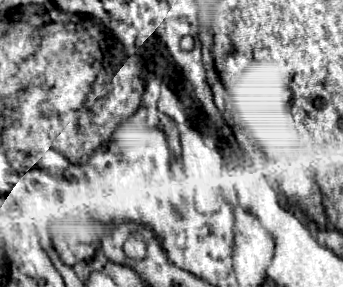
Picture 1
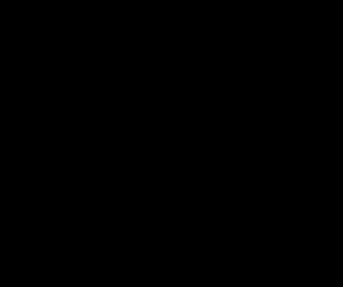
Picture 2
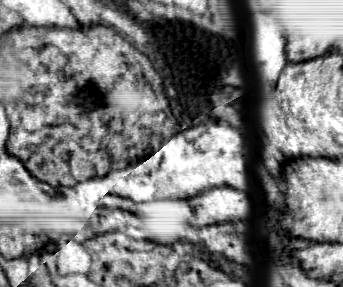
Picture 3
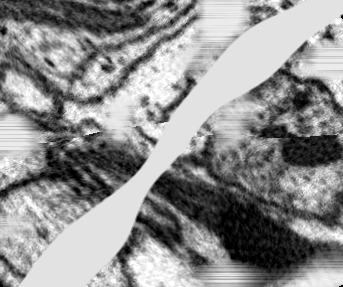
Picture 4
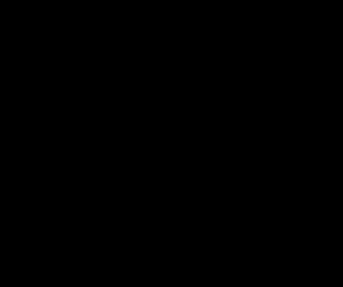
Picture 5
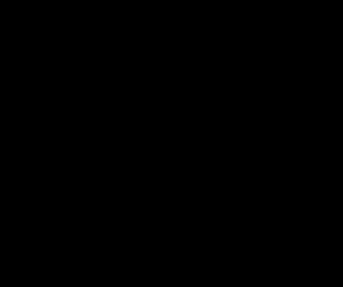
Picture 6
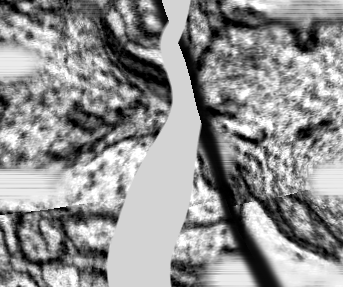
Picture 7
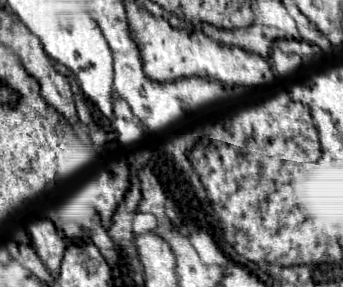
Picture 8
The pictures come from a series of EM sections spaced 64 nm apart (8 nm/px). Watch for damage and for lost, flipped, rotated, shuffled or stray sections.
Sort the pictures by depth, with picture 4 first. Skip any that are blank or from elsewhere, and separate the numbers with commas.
4, 3, 8, 7, 1

